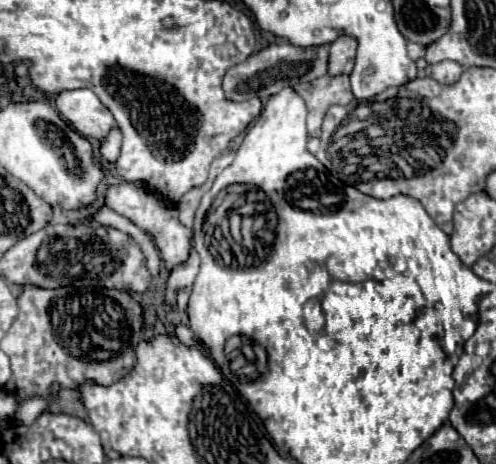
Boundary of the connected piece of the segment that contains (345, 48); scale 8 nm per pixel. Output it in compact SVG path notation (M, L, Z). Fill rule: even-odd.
M338 37L328 45L328 75L350 75L356 59L356 41L352 37Z

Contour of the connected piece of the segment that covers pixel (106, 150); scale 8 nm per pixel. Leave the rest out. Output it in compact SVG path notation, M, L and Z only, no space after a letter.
M112 127L108 137L100 141L100 157L106 163L116 163L120 157L120 149L122 149L122 131L118 127Z

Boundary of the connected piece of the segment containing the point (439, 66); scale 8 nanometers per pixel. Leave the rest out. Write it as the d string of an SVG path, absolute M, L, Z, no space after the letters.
M440 61L426 67L426 75L436 79L438 83L454 83L462 75L464 67L456 61Z

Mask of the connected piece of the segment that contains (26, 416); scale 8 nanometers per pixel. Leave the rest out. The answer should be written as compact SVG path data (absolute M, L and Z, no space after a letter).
M32 397L28 401L22 401L16 415L14 415L14 421L20 425L32 425L36 421L36 417L46 409L46 405L48 405L48 401L40 399L40 397Z

